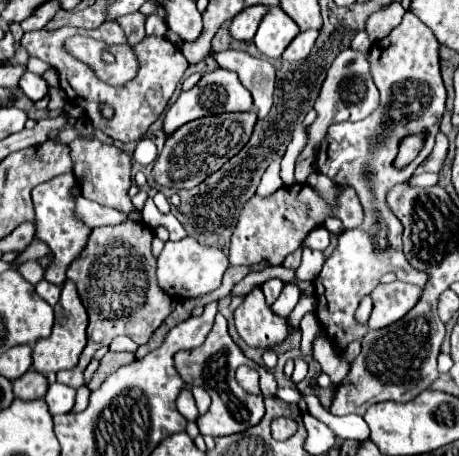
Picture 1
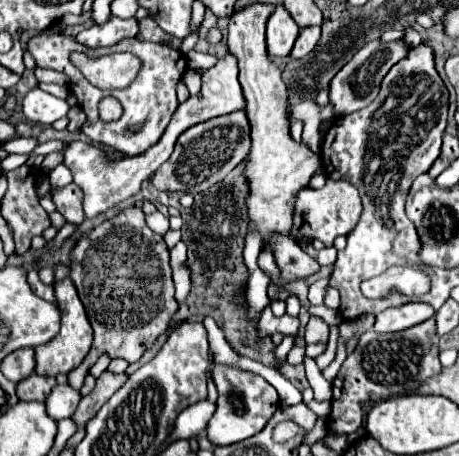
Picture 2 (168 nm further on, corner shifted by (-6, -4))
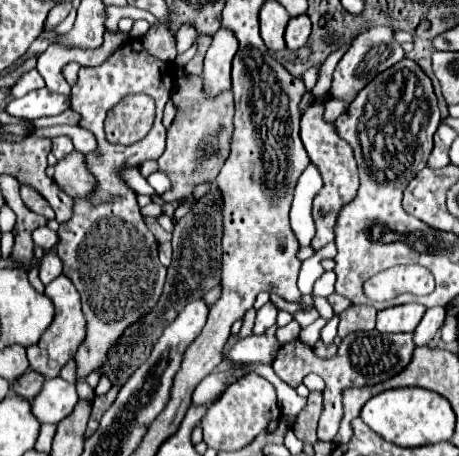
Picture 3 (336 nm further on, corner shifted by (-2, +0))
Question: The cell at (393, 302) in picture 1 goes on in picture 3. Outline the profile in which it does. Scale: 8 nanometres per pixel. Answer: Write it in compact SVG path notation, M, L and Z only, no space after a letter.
M416 302L380 310L376 318L376 330L378 332L414 332L424 312L426 308Z

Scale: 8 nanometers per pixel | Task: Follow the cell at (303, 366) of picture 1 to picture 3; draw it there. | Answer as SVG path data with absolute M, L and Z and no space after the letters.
M334 316L334 318L332 318L332 320L322 328L322 332L320 332L322 342L330 344L330 342L334 340L334 336L336 336L336 328L338 328L338 316Z

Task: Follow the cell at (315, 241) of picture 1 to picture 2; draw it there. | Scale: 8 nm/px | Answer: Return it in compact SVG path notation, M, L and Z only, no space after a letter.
M324 248L314 254L314 258L320 262L320 266L332 266L336 262L336 250L334 248Z

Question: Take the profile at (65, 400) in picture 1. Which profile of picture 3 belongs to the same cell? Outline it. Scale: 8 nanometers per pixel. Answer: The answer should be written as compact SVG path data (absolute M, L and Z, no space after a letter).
M48 378L42 392L32 400L32 412L42 424L58 424L64 420L76 406L78 394L74 384L64 378Z

